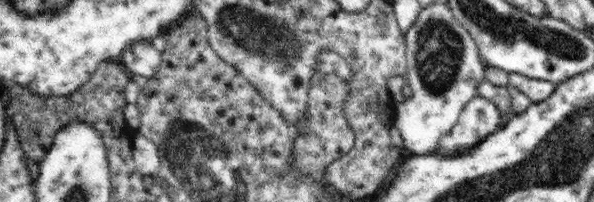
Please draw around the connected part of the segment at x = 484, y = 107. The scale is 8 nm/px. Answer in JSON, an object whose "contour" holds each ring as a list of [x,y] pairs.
{"contour":[[[483,96],[473,98],[463,108],[457,124],[441,137],[436,152],[454,155],[468,151],[488,134],[493,134],[500,125],[499,107]]]}

